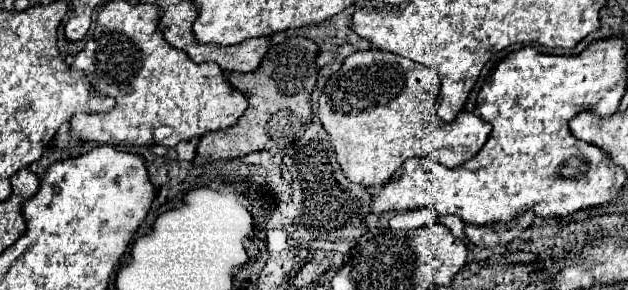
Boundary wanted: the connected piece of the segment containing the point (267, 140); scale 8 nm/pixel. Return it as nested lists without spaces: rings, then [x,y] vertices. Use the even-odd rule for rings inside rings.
[[[301,36],[287,38],[273,46],[261,66],[255,72],[227,72],[227,80],[233,88],[249,96],[249,108],[229,128],[209,132],[201,138],[195,154],[195,164],[207,164],[221,158],[237,158],[257,150],[267,150],[297,140],[311,122],[311,92],[317,82],[317,54],[319,46]]]

